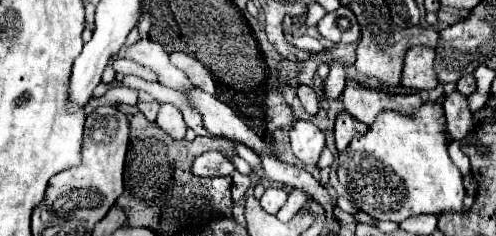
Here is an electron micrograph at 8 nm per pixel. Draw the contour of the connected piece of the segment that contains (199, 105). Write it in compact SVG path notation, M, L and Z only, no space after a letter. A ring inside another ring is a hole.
M197 87L191 91L191 95L187 95L189 101L193 103L193 107L203 115L205 127L215 133L217 137L229 137L229 139L237 139L245 145L249 145L251 149L255 149L257 153L261 153L263 149L271 153L271 147L261 141L237 115L231 107L227 107L225 103L221 103L219 99L199 91Z

